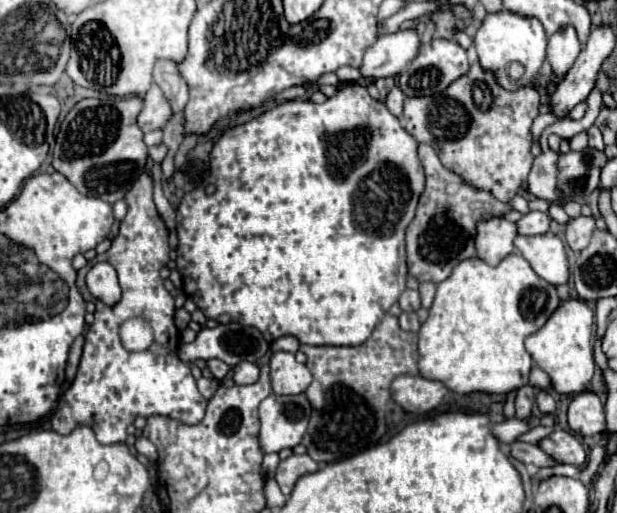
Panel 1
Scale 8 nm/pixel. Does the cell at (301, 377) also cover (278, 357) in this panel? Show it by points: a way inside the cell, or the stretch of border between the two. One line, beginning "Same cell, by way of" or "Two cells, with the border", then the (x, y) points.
Same cell, by way of (287, 360)

